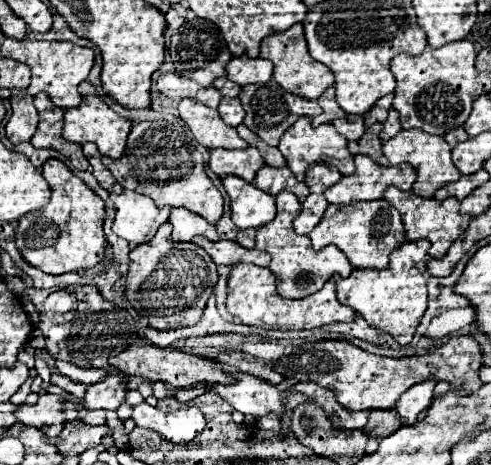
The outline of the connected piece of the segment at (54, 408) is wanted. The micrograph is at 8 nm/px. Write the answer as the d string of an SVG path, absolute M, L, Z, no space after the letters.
M42 395L36 405L22 405L16 413L18 421L42 429L50 439L56 439L66 425L64 401L58 395Z

